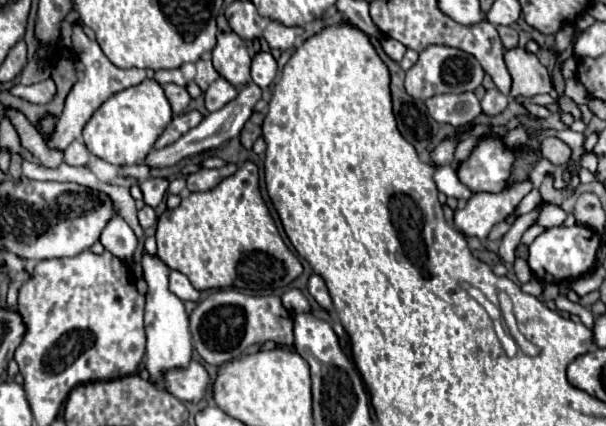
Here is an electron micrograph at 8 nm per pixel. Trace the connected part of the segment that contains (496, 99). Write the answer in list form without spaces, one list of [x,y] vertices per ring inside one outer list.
[[[497,88],[487,90],[485,98],[481,100],[481,108],[483,108],[485,116],[497,116],[497,114],[501,114],[507,108],[507,104],[509,104],[509,98],[503,96]]]

